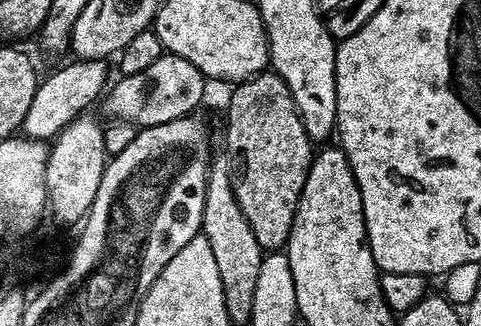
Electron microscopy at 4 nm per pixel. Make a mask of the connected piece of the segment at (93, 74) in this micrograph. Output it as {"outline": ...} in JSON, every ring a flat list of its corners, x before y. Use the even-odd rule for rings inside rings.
{"outline":[[82,58,72,60,66,66,58,68,37,83,37,91,31,100,31,108,27,108,27,116,23,120,21,130,24,137,52,140,61,133,61,129,71,124,76,118,82,117,93,101,102,97,106,89,105,66,100,58],[102,89,102,90,101,90]]}

